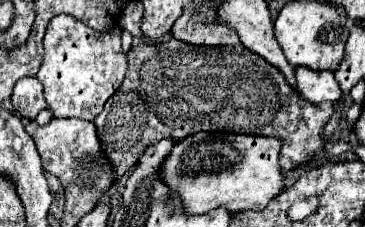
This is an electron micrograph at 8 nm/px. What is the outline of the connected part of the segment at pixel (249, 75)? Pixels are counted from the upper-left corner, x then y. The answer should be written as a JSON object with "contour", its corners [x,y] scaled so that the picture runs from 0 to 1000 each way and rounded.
{"contour":[[[488,172],[433,189],[378,189],[345,233],[351,313],[345,339],[285,463],[285,489],[258,524],[274,630],[312,727],[323,780],[356,762],[378,692],[427,621],[449,604],[504,612],[542,577],[625,577],[668,595],[751,595],[773,621],[767,727],[805,744],[860,683],[871,692],[871,471],[833,445],[778,348],[778,330],[734,269],[674,216],[668,198],[641,207],[532,207]]]}

